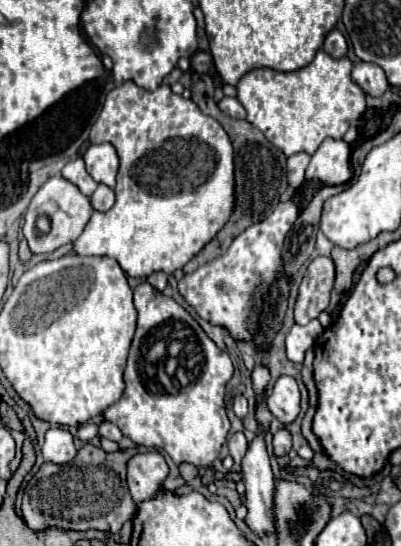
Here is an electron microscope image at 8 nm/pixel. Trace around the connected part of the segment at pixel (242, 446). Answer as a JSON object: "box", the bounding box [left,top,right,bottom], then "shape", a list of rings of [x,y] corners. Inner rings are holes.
{"box":[228,432,248,466],"shape":[[[242,432],[232,434],[232,436],[228,438],[228,452],[230,452],[230,456],[234,458],[234,464],[236,464],[236,466],[238,466],[240,460],[244,458],[246,450],[248,450],[248,442],[246,442],[246,438],[244,438]]]}

